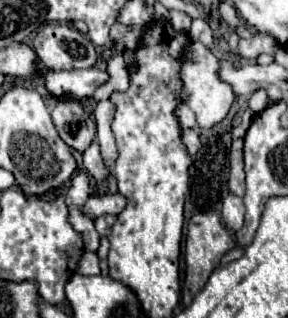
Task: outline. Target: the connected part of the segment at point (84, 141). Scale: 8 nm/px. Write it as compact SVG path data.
M58 100L52 108L52 120L60 138L78 152L84 152L96 136L96 124L78 100Z

